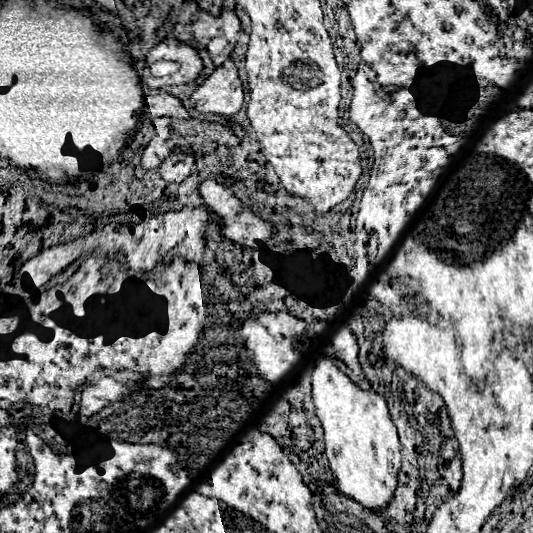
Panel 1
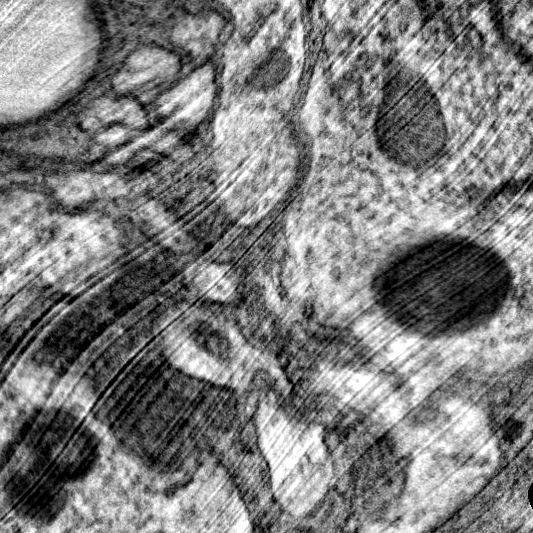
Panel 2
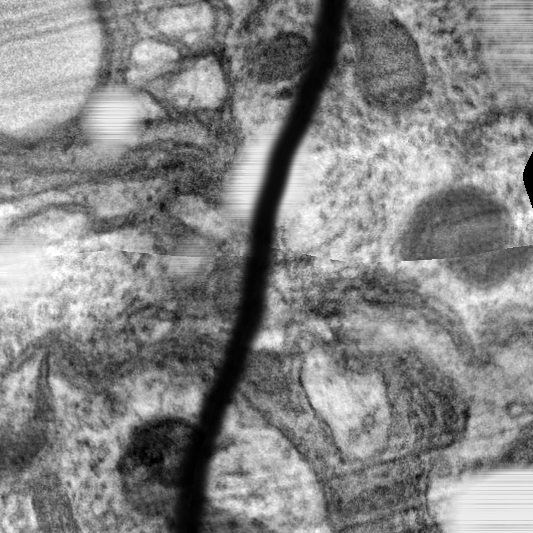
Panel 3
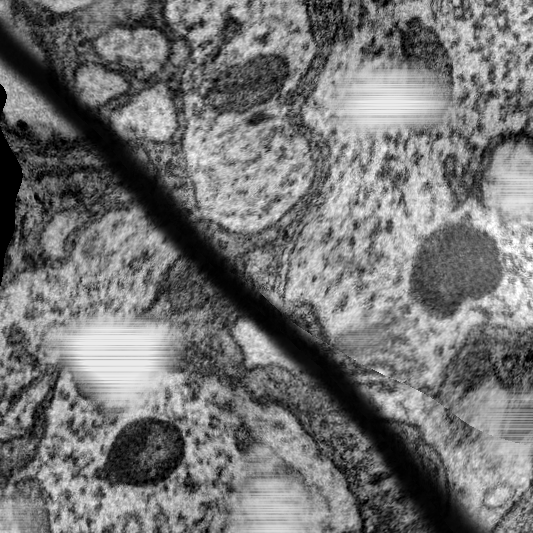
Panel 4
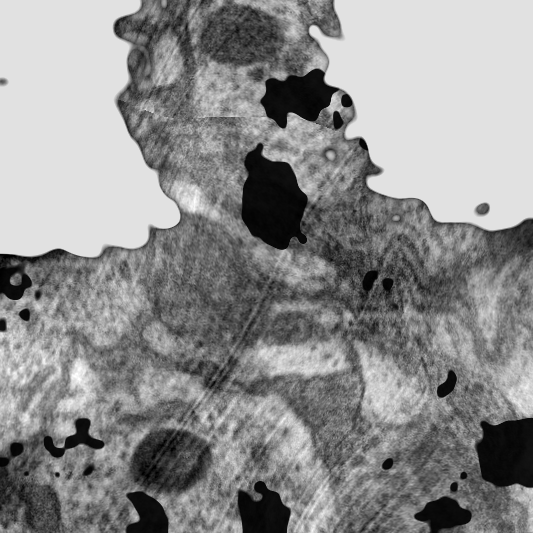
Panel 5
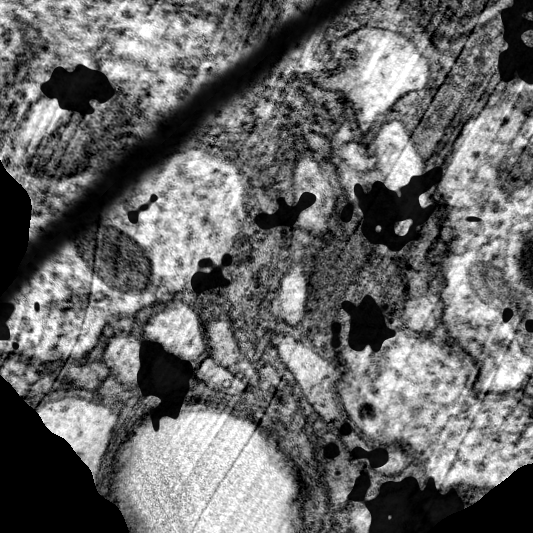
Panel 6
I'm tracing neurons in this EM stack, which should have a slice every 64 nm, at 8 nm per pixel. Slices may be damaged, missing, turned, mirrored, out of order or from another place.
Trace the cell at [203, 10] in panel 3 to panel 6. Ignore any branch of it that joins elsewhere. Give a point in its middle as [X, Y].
[124, 356]

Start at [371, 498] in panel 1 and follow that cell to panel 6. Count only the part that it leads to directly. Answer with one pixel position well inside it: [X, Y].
[389, 66]

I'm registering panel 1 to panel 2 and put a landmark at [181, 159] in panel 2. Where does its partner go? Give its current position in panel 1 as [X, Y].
[223, 141]

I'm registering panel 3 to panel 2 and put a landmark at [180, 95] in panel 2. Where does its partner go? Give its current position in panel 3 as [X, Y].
[192, 87]

